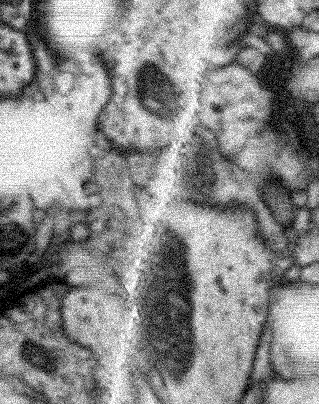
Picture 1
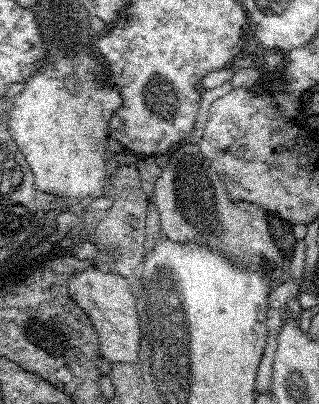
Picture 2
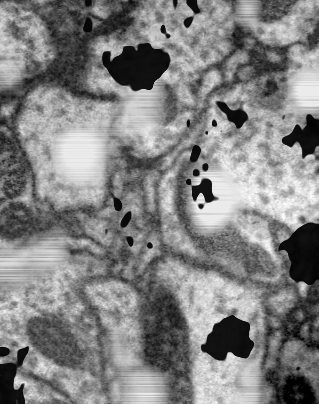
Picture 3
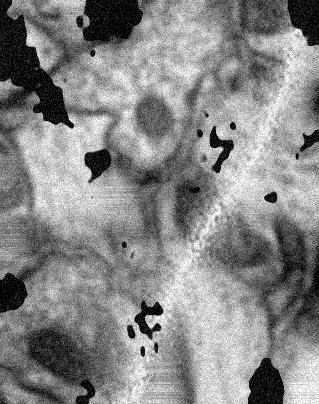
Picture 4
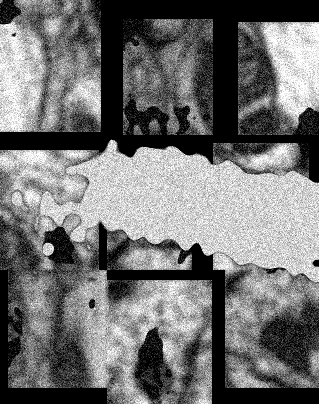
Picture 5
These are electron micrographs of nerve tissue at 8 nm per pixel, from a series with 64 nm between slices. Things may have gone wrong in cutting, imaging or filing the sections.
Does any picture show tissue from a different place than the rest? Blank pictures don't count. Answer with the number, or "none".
none

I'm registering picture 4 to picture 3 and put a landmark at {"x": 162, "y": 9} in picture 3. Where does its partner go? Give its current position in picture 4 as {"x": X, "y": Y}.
{"x": 158, "y": 19}

